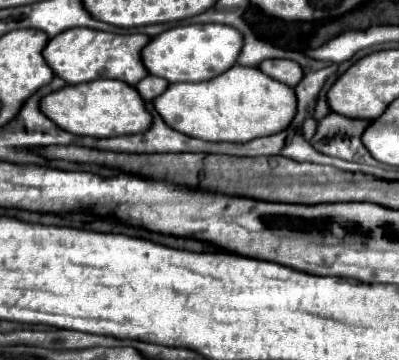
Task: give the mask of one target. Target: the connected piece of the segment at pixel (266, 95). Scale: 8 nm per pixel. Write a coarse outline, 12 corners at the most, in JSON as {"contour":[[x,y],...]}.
{"contour":[[233,65],[171,83],[155,111],[189,137],[245,143],[295,115],[291,87]]}

